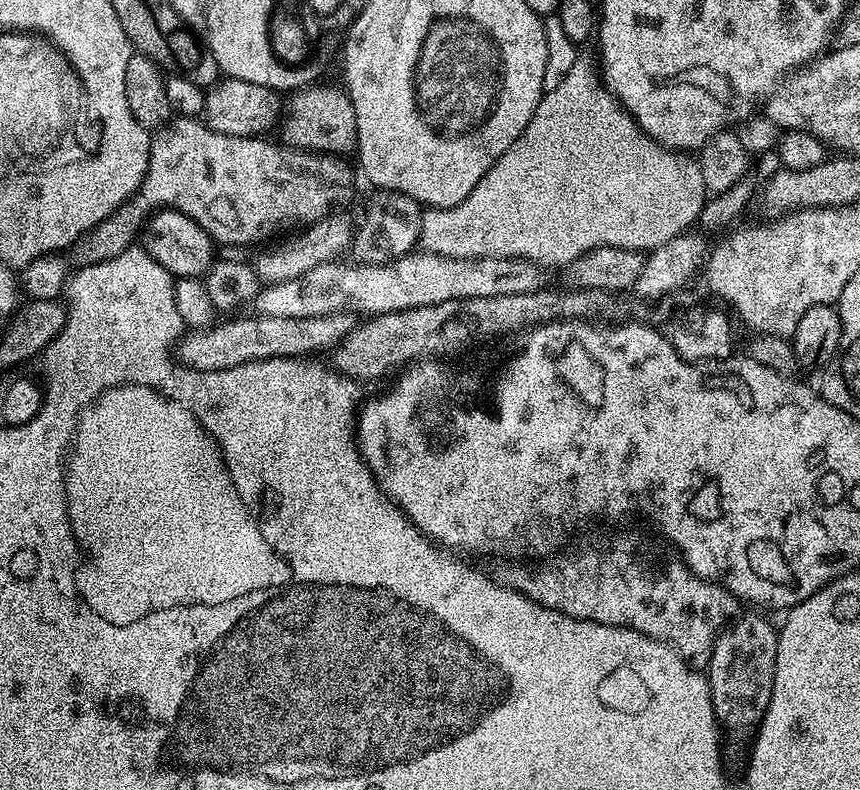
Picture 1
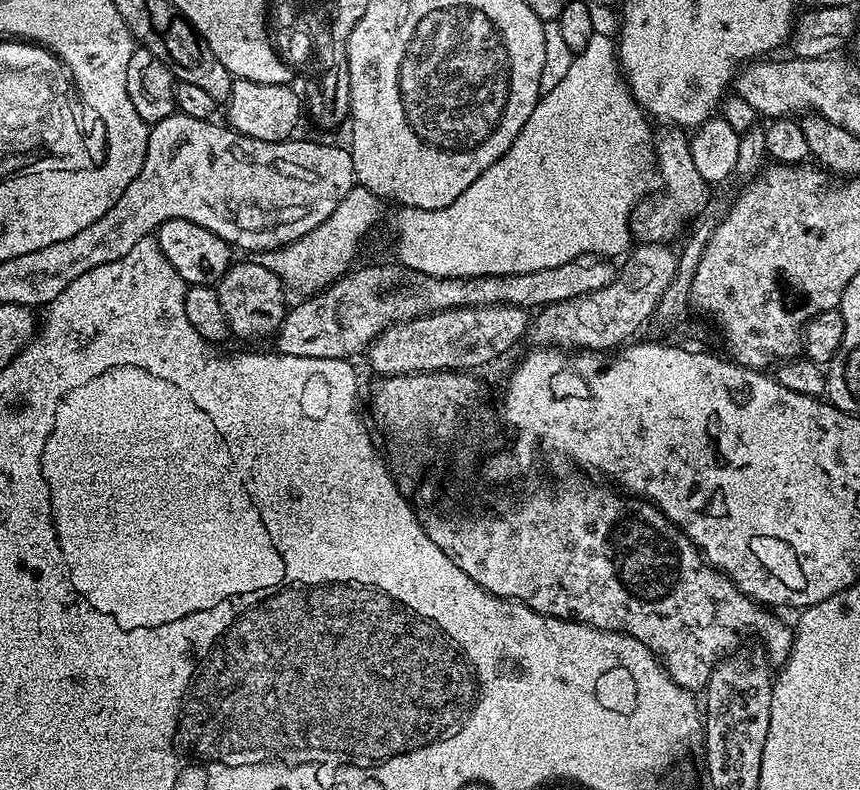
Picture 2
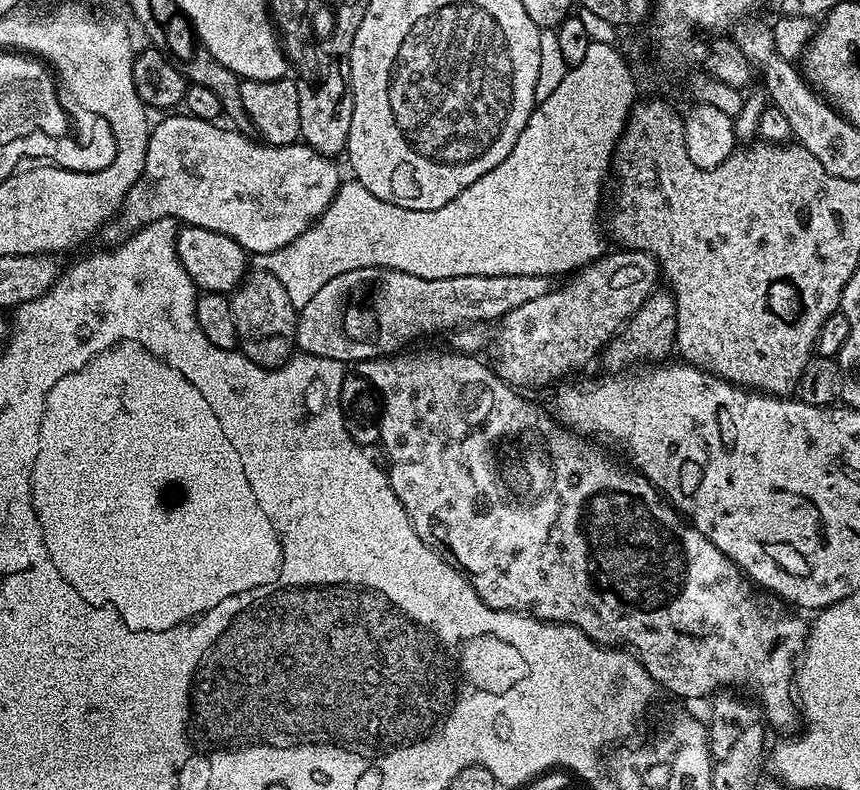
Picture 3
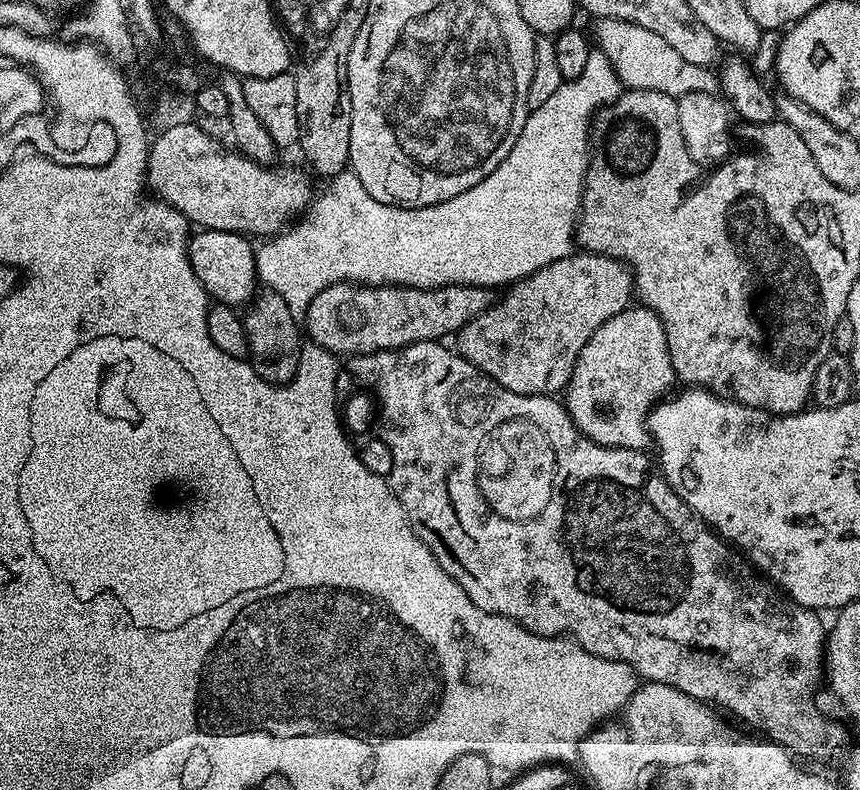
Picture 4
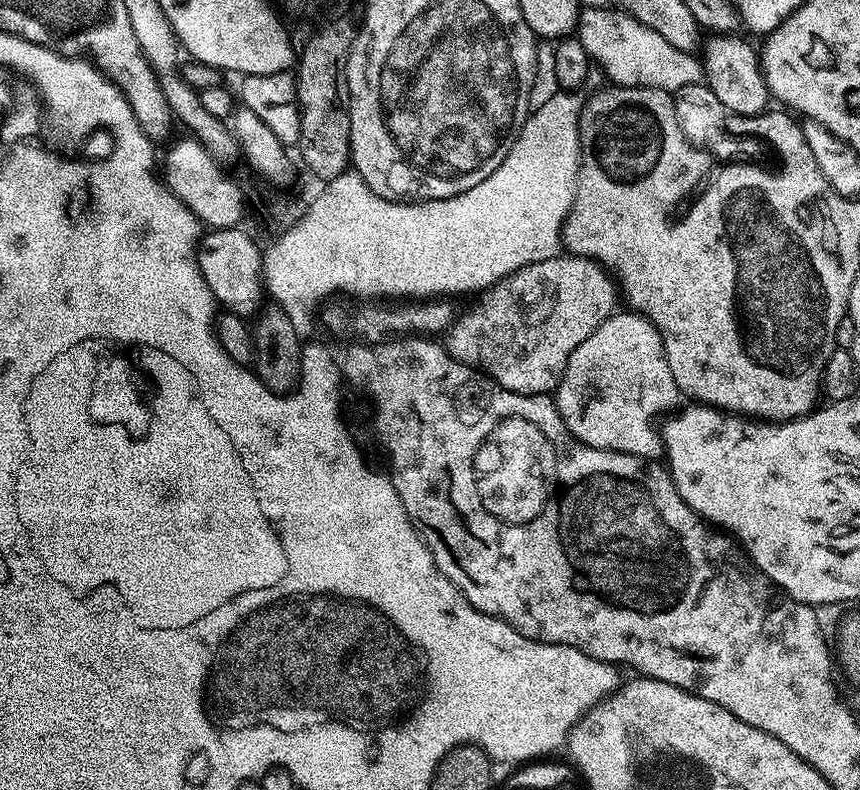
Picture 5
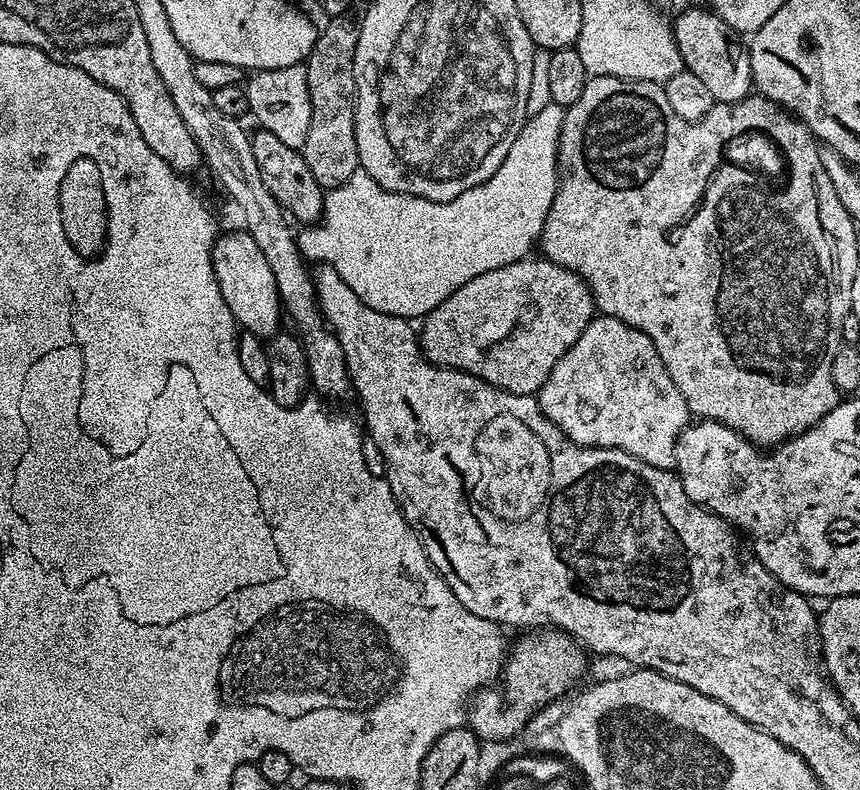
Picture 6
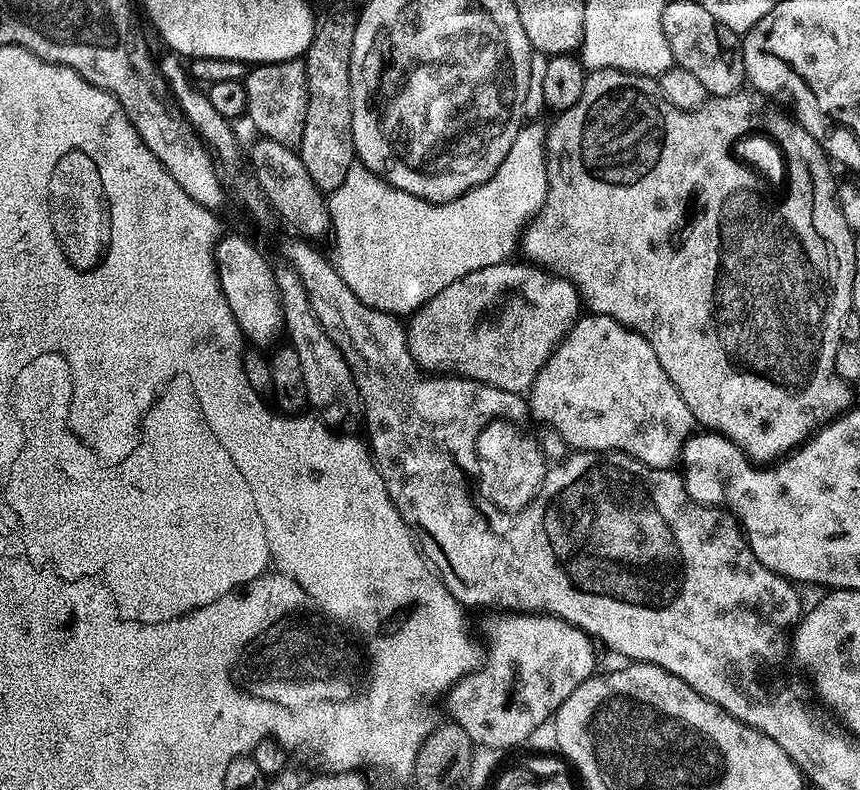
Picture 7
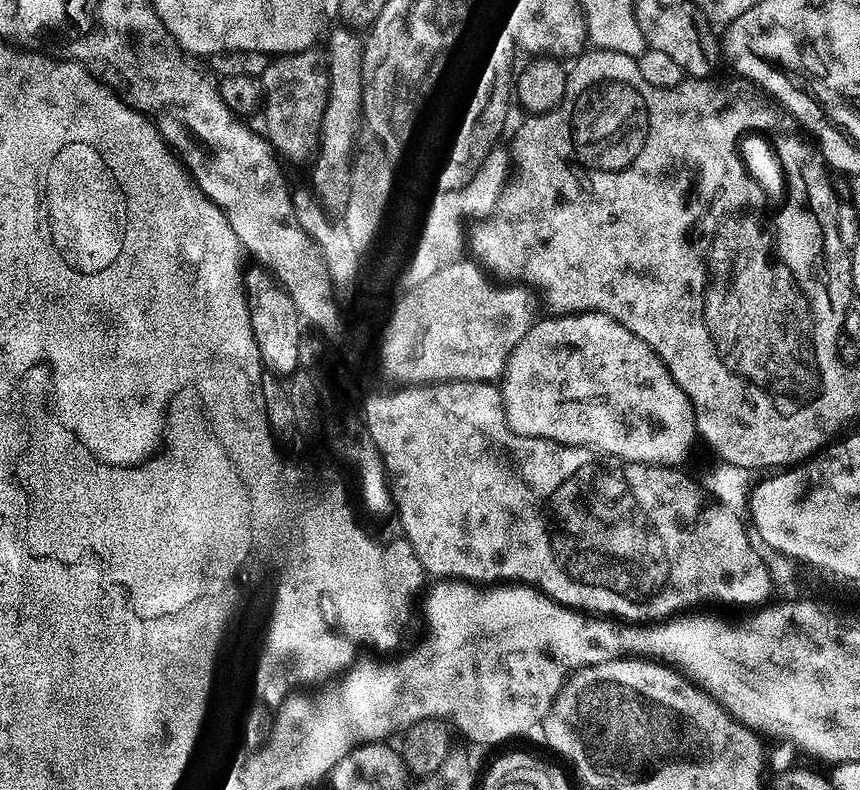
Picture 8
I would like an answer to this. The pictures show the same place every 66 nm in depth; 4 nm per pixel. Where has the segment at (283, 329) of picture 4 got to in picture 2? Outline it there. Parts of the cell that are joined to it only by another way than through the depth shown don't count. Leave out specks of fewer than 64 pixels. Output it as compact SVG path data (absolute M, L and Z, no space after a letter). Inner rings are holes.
M252 260L252 262L235 261L228 268L226 274L223 275L223 278L215 285L215 289L218 294L218 300L222 305L222 310L226 313L229 331L234 336L238 335L252 340L266 337L269 339L275 335L275 332L281 326L281 322L284 321L284 316L288 309L286 285L272 270L262 266L258 260Z

